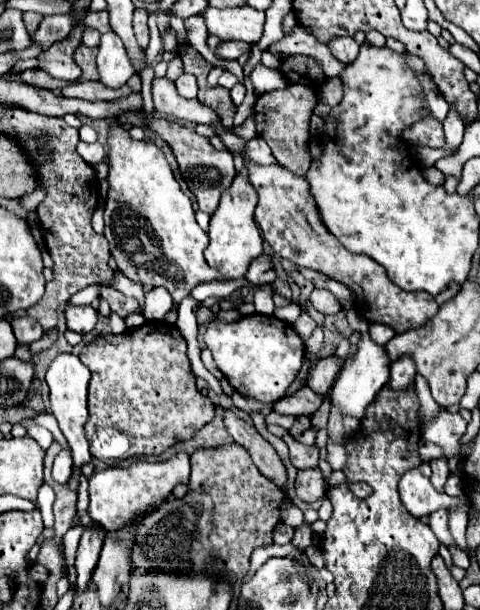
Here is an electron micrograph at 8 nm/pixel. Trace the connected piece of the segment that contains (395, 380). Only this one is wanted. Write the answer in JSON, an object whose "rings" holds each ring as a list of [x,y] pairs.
{"rings":[[[401,357],[401,361],[391,363],[391,379],[387,385],[391,389],[405,389],[407,385],[413,383],[413,377],[415,377],[413,361],[409,361],[409,357]]]}

